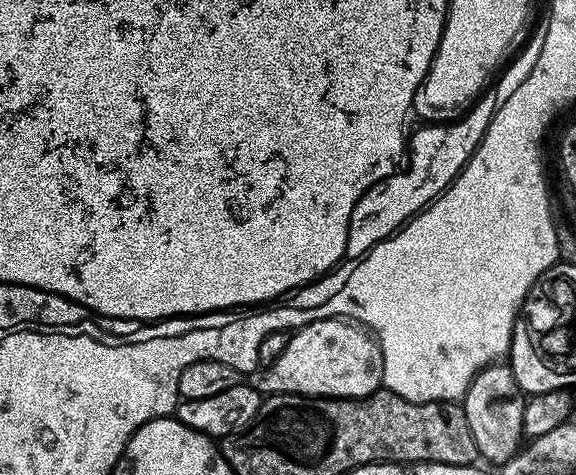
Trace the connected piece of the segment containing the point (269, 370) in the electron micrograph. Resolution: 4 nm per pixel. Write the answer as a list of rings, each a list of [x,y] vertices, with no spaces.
[[[335,317],[316,319],[297,328],[290,335],[288,348],[272,365],[249,372],[248,385],[261,395],[361,399],[379,390],[382,379],[383,353],[377,340],[357,324]]]

